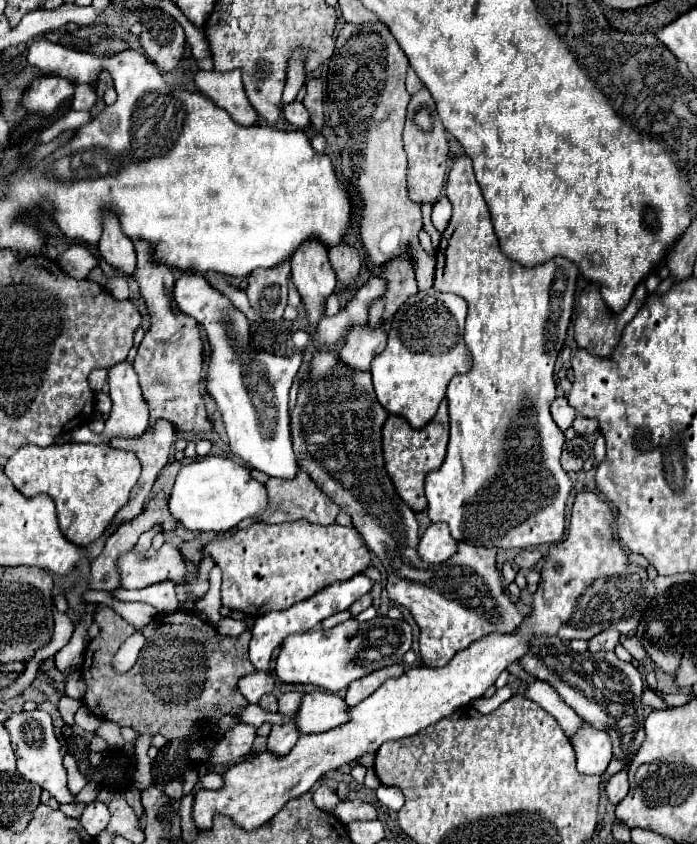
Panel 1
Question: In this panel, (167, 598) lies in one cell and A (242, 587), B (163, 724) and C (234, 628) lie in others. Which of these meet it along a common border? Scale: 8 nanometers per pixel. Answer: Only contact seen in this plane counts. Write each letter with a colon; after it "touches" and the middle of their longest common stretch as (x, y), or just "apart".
A: apart
B: touches (168, 613)
C: apart

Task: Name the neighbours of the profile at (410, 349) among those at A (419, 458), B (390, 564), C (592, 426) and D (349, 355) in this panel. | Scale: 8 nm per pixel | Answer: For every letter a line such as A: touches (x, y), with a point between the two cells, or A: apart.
A: touches (424, 424)
B: touches (376, 396)
C: apart
D: touches (381, 351)

